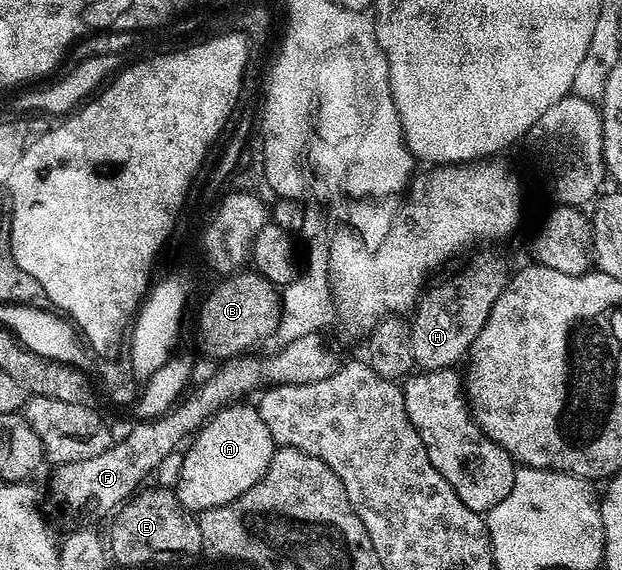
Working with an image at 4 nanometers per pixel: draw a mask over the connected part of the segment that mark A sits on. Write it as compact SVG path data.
M231 404L219 410L185 447L176 487L185 510L201 512L228 504L248 492L248 488L269 470L276 447L268 432L268 424L260 420L257 405L242 405L246 404Z

